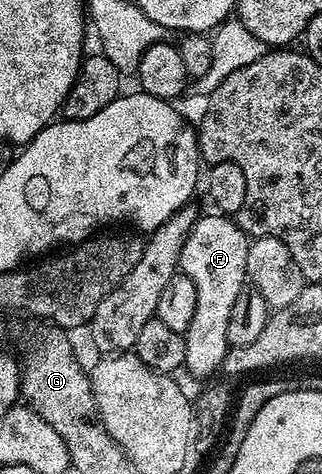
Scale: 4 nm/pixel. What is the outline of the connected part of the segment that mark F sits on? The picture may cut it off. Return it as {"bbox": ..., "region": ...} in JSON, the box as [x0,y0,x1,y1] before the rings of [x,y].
{"bbox":[181,212,251,378],"region":[[[210,212],[207,218],[206,215],[199,217],[184,244],[181,273],[186,274],[192,284],[196,284],[201,313],[218,321],[218,330],[204,331],[202,342],[187,341],[184,370],[194,378],[206,378],[214,373],[217,375],[222,369],[226,351],[231,347],[228,340],[228,316],[232,316],[232,304],[236,304],[236,296],[240,296],[248,282],[246,265],[250,244],[251,239],[239,228],[233,217],[217,212]]]}

